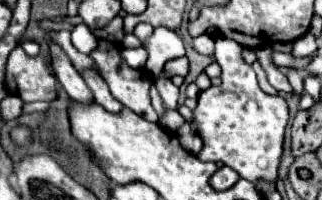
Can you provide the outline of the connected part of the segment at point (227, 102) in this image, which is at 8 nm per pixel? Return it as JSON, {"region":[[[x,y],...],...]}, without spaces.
{"region":[[[217,35],[215,61],[223,69],[221,83],[199,93],[195,115],[195,127],[203,137],[203,151],[197,155],[201,161],[223,163],[235,169],[247,181],[277,183],[279,161],[283,155],[283,137],[289,121],[289,107],[281,95],[267,95],[257,85],[257,77],[251,65],[241,57],[243,47],[231,39]]]}

